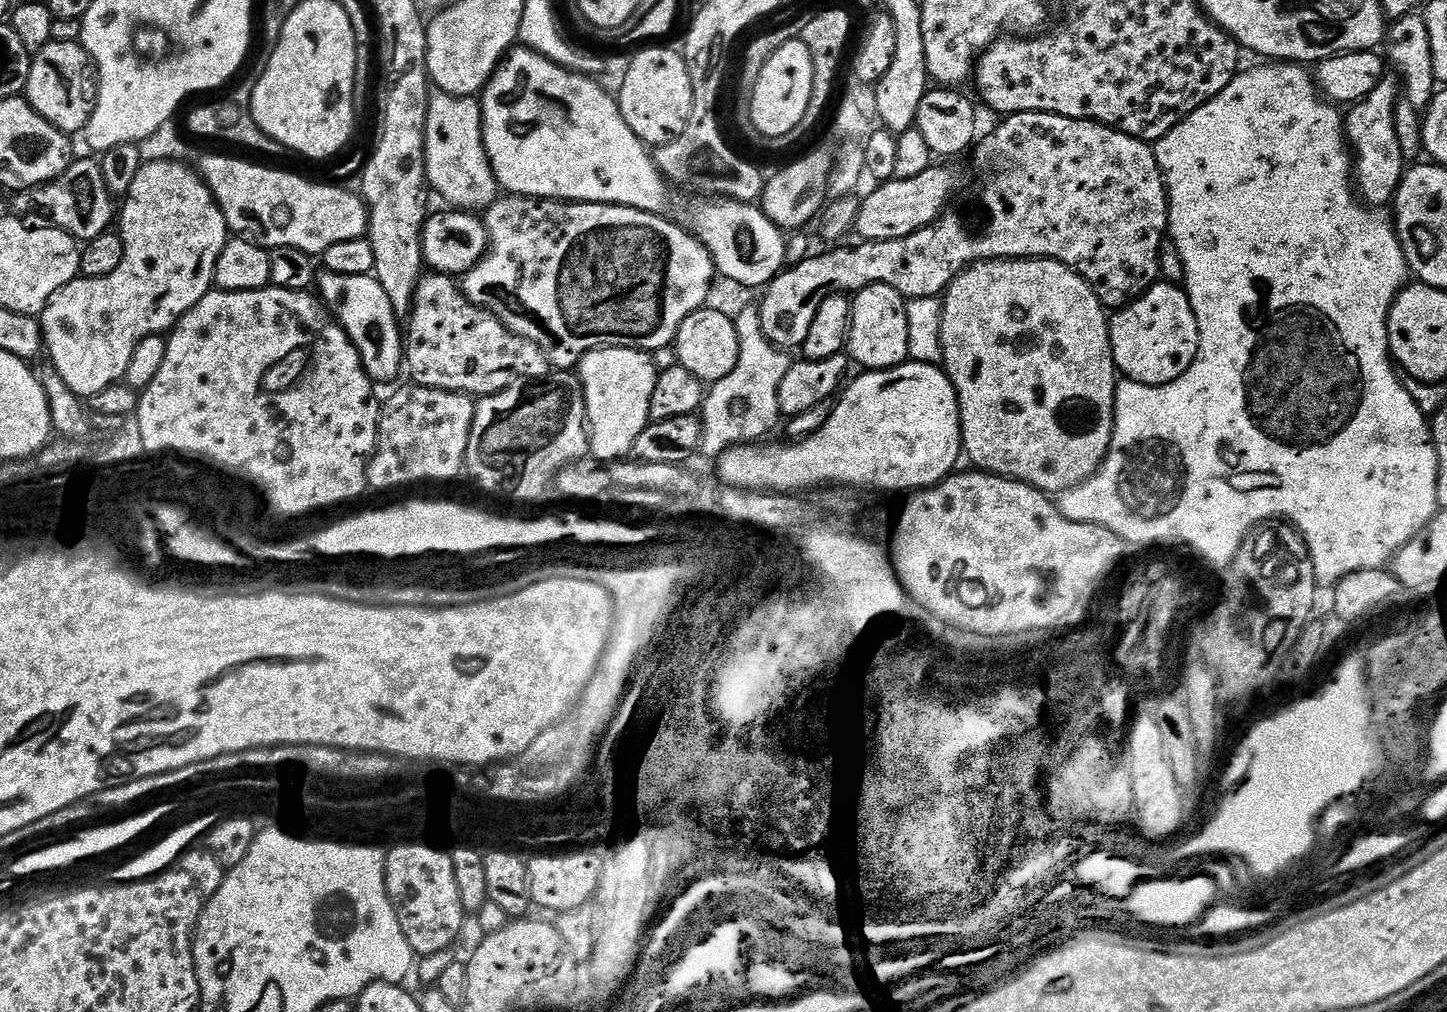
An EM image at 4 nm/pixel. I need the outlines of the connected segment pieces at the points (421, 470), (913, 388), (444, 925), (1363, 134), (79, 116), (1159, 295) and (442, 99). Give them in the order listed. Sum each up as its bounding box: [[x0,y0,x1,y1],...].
[[371,387,477,493],[714,362,962,494],[384,843,466,958],[1346,79,1406,206],[26,39,94,134],[1111,282,1198,386],[424,91,498,210]]

